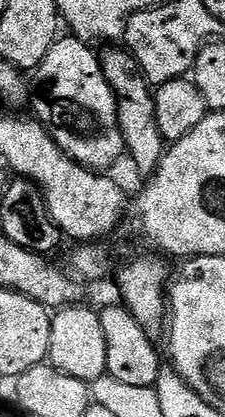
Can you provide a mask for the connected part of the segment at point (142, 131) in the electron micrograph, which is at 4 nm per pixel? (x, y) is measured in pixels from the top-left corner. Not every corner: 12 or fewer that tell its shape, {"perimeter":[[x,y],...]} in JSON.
{"perimeter":[[126,48],[101,61],[128,157],[143,176],[165,153],[154,91]]}

